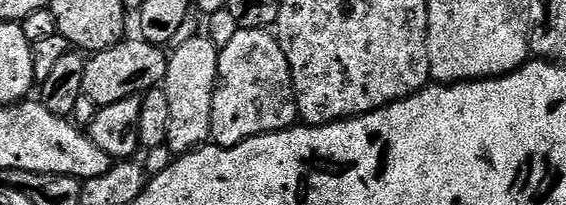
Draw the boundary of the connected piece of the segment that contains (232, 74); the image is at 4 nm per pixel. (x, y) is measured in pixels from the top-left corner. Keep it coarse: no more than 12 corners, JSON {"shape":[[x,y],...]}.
{"shape":[[275,31],[220,52],[212,140],[233,148],[293,127],[292,61]]}

